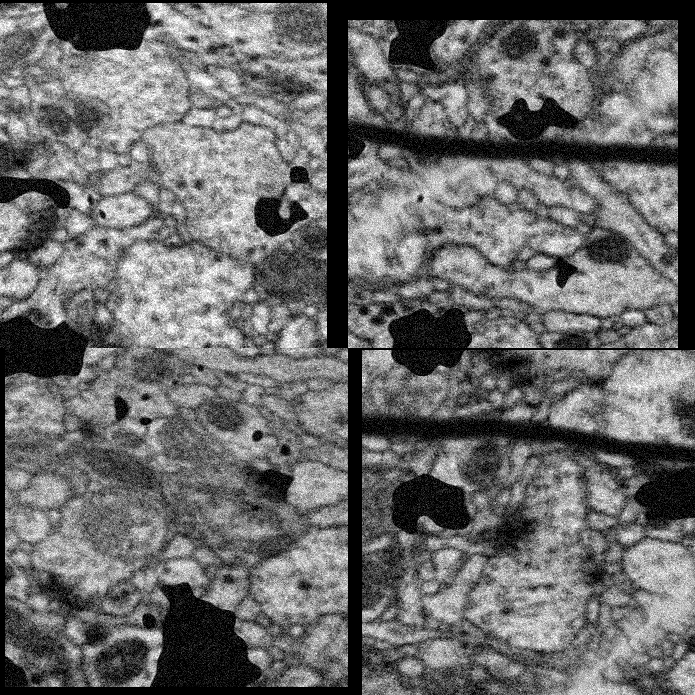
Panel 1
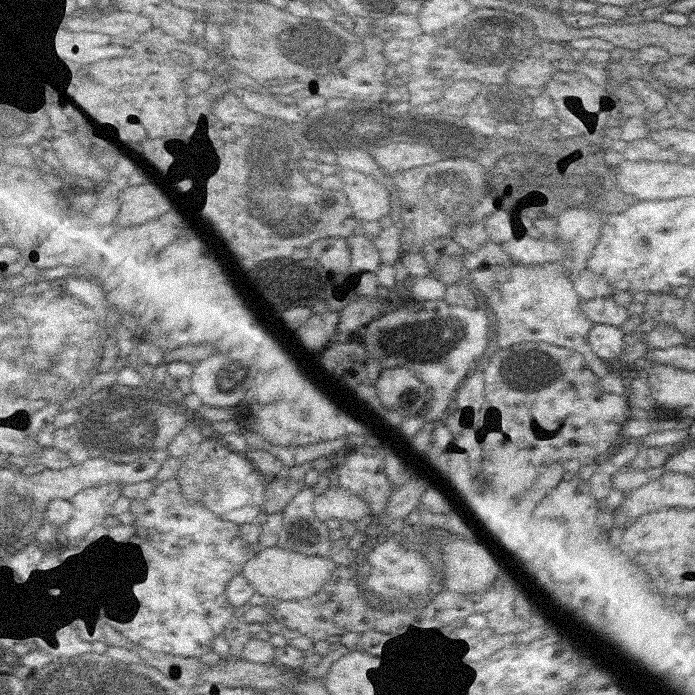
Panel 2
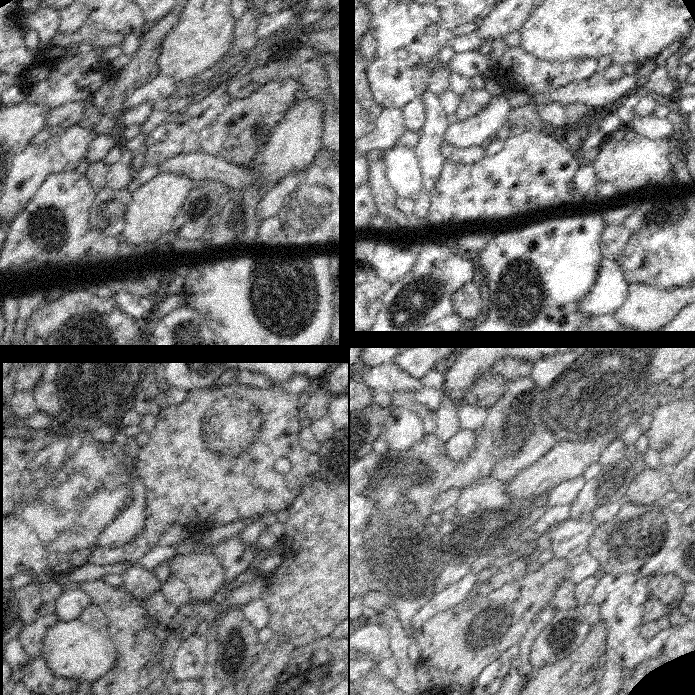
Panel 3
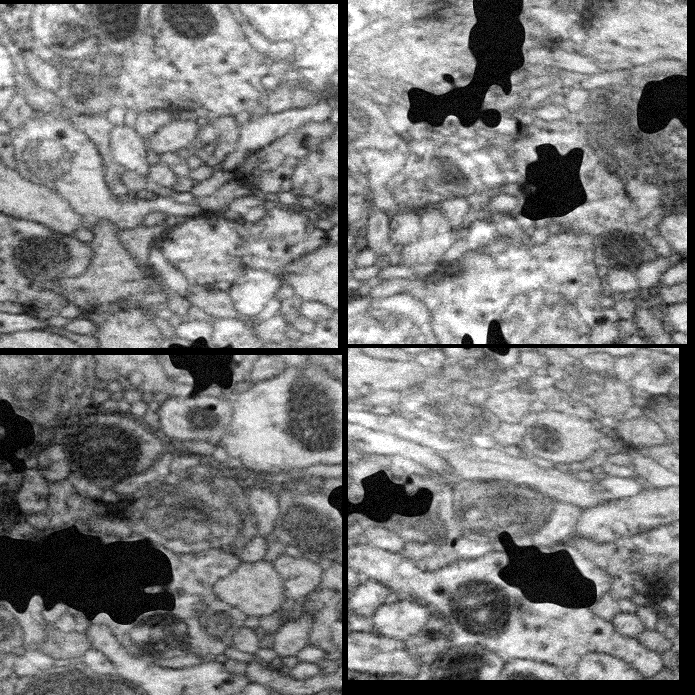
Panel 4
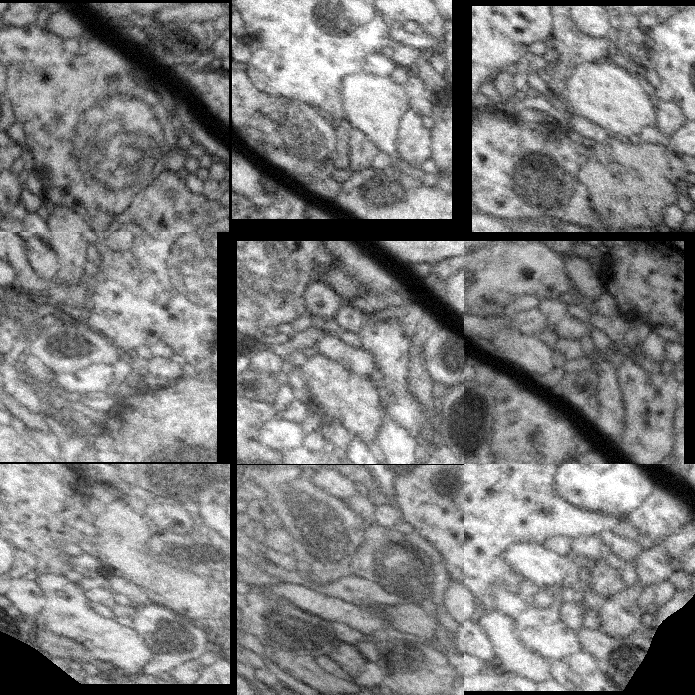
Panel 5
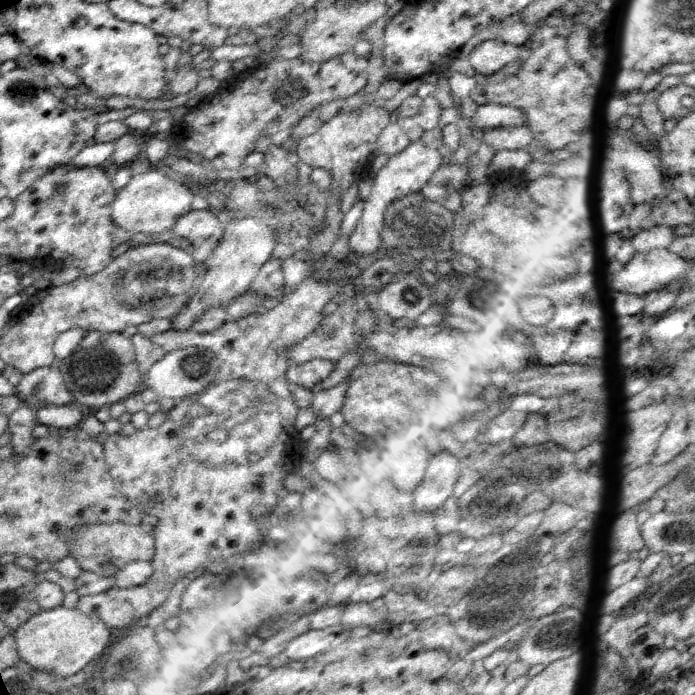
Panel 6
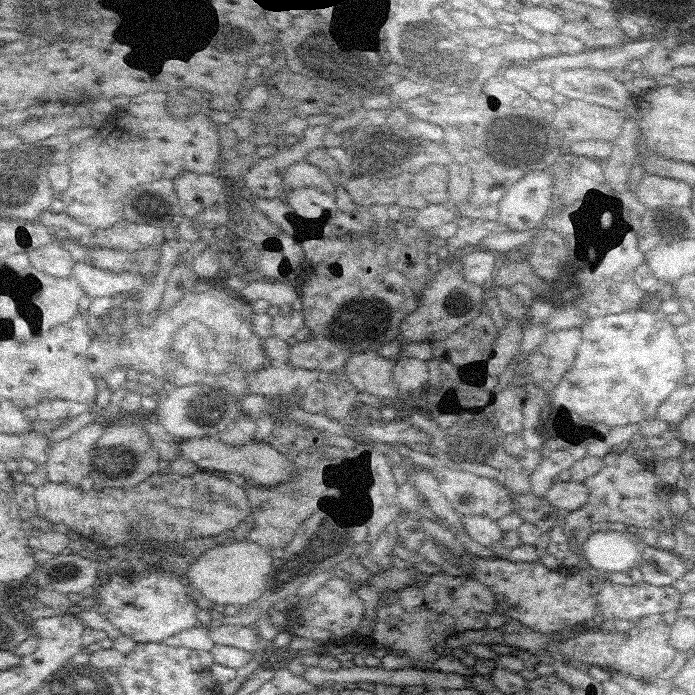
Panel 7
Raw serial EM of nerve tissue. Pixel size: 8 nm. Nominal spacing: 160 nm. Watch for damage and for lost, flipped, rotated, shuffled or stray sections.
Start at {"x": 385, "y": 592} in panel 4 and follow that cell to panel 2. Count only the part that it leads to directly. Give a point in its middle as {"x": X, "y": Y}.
{"x": 319, "y": 330}

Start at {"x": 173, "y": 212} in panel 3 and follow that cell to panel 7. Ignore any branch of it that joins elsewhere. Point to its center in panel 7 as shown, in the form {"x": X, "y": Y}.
{"x": 234, "y": 574}

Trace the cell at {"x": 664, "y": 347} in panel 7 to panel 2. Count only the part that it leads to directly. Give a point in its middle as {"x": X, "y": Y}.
{"x": 607, "y": 343}

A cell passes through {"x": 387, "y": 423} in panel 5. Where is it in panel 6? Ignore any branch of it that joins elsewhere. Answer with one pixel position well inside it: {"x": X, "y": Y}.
{"x": 507, "y": 356}

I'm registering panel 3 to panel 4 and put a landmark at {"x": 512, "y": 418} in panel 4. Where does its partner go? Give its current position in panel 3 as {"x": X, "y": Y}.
{"x": 638, "y": 469}

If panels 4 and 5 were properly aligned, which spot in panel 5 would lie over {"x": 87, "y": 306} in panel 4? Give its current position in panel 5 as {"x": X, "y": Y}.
{"x": 603, "y": 166}

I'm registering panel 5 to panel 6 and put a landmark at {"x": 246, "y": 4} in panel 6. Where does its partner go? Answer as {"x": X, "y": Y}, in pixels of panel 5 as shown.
{"x": 611, "y": 98}

